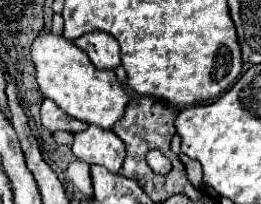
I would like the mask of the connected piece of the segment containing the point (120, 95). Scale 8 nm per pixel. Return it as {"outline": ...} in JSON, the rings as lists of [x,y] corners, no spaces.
{"outline":[[[41,33],[31,47],[31,57],[37,69],[37,83],[41,93],[47,99],[55,101],[71,117],[81,119],[85,123],[95,123],[103,129],[111,129],[125,113],[129,95],[117,81],[115,71],[93,69],[89,57],[79,47],[75,47],[73,41],[57,37],[53,33]]]}

